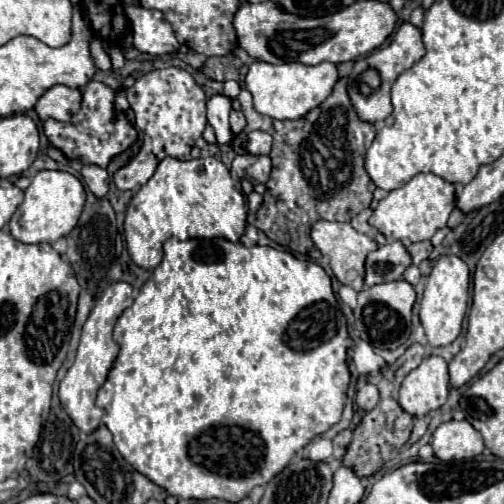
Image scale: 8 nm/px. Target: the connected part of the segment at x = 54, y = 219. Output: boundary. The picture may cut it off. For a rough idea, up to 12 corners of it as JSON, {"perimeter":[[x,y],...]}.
{"perimeter":[[41,170],[9,222],[25,244],[53,244],[75,228],[85,188]]}

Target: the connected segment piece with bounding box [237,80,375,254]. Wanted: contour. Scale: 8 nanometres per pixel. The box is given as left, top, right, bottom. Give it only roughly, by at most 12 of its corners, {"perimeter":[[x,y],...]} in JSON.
{"perimeter":[[345,90],[305,118],[259,114],[275,162],[247,222],[307,254],[317,220],[349,222],[371,204],[361,158],[373,124]]}

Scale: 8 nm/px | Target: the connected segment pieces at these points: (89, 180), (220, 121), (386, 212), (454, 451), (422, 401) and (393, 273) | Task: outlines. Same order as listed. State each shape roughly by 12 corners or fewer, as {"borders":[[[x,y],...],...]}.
{"borders":[[[89,164],[81,168],[85,184],[97,198],[109,192],[107,170]],[[215,94],[207,100],[207,120],[219,144],[233,140],[231,102]],[[417,174],[369,224],[387,240],[423,242],[447,224],[455,188]],[[467,420],[443,422],[433,432],[443,462],[475,458],[483,438]],[[427,356],[401,384],[401,408],[421,418],[449,396],[447,362]],[[401,242],[367,256],[365,286],[399,280],[411,266]]]}

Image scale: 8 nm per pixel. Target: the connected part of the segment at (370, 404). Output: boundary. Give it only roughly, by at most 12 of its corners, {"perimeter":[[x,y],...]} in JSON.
{"perimeter":[[375,384],[359,388],[355,402],[367,412],[379,402]]}

